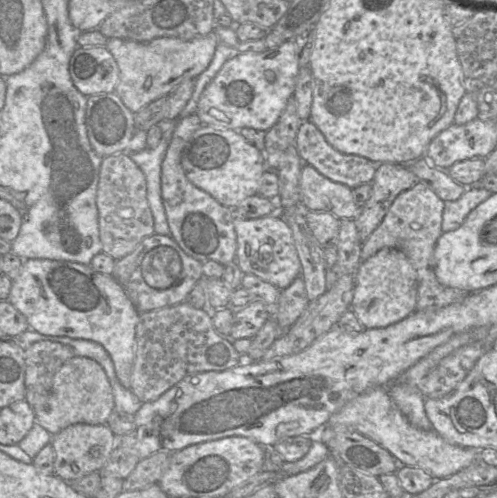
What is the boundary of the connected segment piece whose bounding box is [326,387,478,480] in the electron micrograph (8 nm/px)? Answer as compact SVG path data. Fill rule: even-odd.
M373 388L352 399L332 414L326 425L346 425L356 429L388 450L398 464L419 467L434 480L446 478L478 460L476 450L449 443L434 430L425 431L413 426L394 403L387 388Z

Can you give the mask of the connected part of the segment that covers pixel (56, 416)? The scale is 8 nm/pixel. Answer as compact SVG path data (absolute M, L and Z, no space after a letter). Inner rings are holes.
M75 356L54 375L46 409L35 411L35 422L54 436L73 424L104 425L114 409L112 387L103 367L91 358Z

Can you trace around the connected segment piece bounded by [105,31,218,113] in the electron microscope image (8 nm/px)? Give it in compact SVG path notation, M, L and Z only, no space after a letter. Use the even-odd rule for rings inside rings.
M215 32L191 40L159 37L148 42L110 38L106 47L119 67L119 82L115 93L133 113L140 111L154 100L167 96L180 83L195 79L204 72L213 59L218 37Z

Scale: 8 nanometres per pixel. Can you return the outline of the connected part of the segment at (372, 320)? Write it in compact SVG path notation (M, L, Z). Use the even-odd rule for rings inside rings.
M383 248L360 263L351 309L364 328L387 327L416 311L417 293L417 272L406 254L396 248Z

